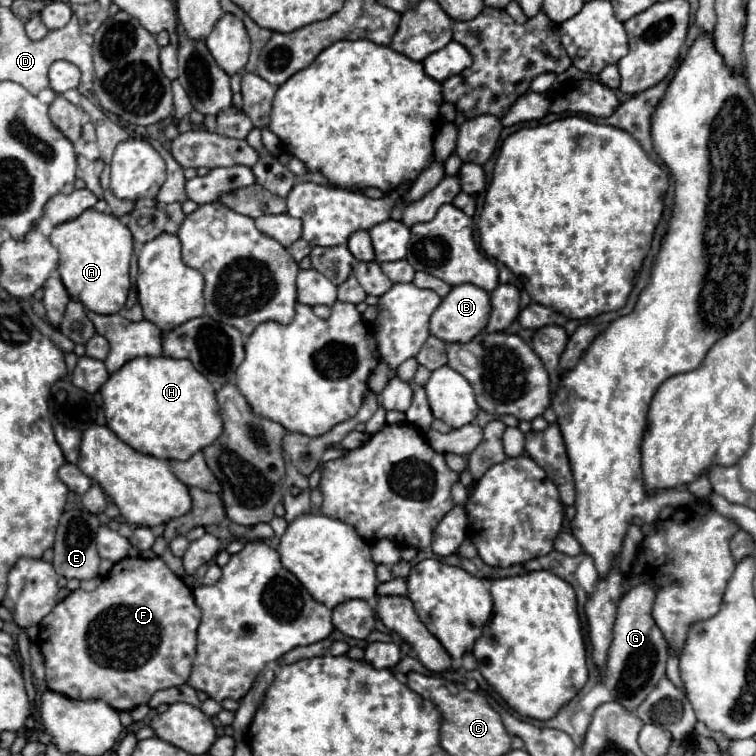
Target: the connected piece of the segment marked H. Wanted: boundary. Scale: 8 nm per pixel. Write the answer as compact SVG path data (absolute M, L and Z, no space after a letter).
M135 357L101 387L107 427L133 449L159 459L185 461L211 445L223 431L215 389L189 359Z

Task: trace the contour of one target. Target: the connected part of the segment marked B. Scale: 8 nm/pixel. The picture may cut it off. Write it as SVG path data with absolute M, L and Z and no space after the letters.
M471 283L455 285L449 295L441 301L441 305L431 315L431 333L447 343L467 343L477 333L481 333L487 325L487 315L491 313L489 293Z

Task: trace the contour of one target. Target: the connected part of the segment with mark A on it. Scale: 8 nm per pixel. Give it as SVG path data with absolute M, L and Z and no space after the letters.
M87 209L77 219L57 225L49 239L59 249L57 271L73 299L101 315L119 313L125 307L131 289L129 265L133 255L133 235L115 215Z

